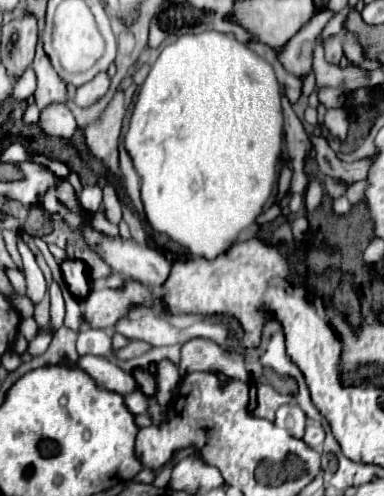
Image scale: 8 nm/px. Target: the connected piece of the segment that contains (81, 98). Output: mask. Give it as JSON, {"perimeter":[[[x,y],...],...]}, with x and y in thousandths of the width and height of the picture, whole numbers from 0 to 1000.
{"perimeter":[[[260,145],[250,149],[234,165],[214,169],[203,181],[198,181],[198,198],[193,206],[203,214],[234,214],[240,206],[250,206],[260,194],[271,194],[271,185],[281,181],[286,173],[286,153],[276,145]]]}

